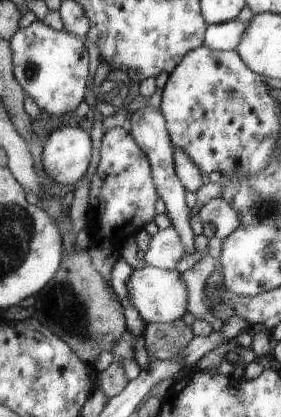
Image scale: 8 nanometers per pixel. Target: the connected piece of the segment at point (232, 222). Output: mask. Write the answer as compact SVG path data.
M224 198L211 199L197 214L203 224L204 236L225 239L240 224L239 214L233 204Z

